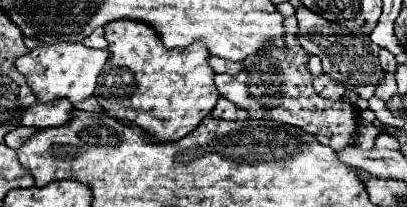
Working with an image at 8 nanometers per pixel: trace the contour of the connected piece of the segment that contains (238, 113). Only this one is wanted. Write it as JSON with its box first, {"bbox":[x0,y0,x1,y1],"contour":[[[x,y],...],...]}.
{"bbox":[211,98,249,120],"contour":[[[219,98],[213,112],[211,112],[215,118],[221,118],[221,120],[247,120],[249,114],[245,108],[239,108],[235,106],[233,102],[225,100],[225,98]]]}

